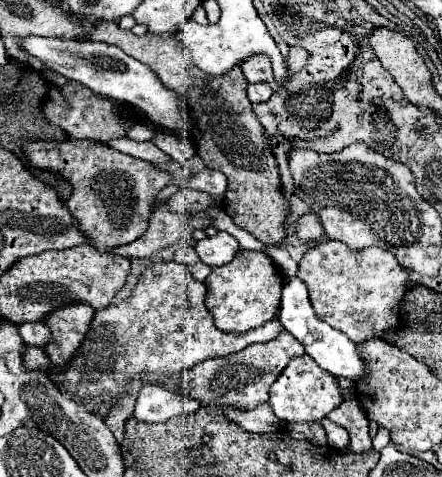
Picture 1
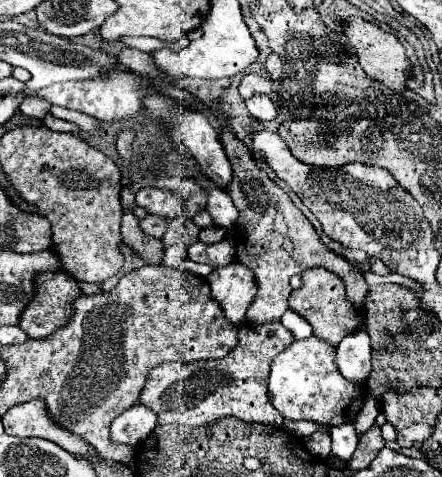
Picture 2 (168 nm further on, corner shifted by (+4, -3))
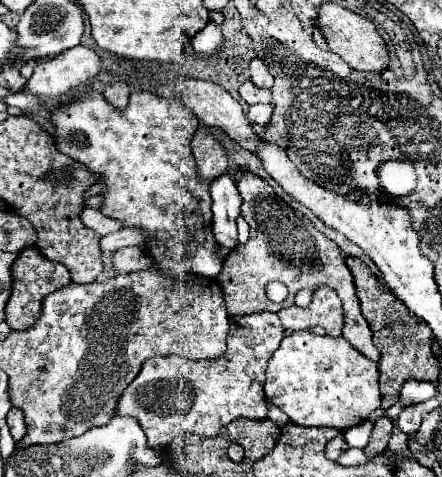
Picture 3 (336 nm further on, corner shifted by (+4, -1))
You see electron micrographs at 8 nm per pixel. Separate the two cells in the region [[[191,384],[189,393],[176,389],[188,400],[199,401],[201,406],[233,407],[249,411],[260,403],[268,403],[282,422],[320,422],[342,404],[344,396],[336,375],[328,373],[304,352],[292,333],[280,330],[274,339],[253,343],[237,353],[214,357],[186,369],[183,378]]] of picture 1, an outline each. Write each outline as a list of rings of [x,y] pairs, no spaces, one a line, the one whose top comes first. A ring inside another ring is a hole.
[[[280,330],[274,339],[262,343],[253,343],[237,353],[225,357],[214,357],[186,369],[182,379],[191,384],[189,393],[176,389],[188,400],[199,401],[201,406],[212,405],[215,408],[233,407],[238,411],[249,411],[260,403],[268,403],[271,385],[281,371],[287,367],[293,357],[304,354],[304,346],[299,344],[292,333]]]
[[[304,352],[300,357],[291,358],[287,367],[281,371],[271,385],[268,405],[282,422],[320,422],[324,417],[342,404],[344,396],[336,375],[328,373]]]

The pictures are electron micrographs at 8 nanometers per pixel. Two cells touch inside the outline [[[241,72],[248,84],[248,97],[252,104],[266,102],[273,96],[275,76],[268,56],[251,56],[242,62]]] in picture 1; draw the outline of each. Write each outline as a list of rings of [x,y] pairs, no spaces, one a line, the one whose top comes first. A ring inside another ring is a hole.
[[[251,56],[251,58],[242,62],[240,66],[248,86],[268,83],[268,85],[275,87],[275,76],[268,56]]]
[[[259,83],[248,86],[248,97],[252,104],[266,102],[273,96],[275,87],[268,83]]]

